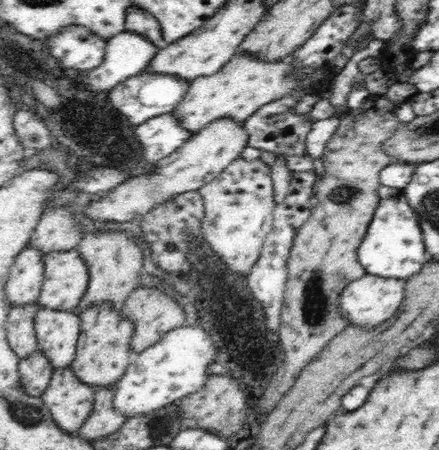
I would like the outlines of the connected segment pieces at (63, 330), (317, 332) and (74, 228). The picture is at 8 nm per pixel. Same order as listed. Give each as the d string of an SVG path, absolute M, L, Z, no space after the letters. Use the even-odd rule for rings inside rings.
M39 308L34 315L34 330L37 340L37 350L49 361L54 370L71 366L74 360L77 340L81 331L81 318L73 311L48 310Z
M382 96L368 97L364 107L347 108L340 116L338 128L334 131L330 140L326 142L322 163L326 172L319 177L315 186L314 203L309 219L302 224L294 237L292 248L287 260L287 279L285 284L284 304L280 312L279 338L284 350L284 366L280 366L274 372L268 388L260 399L251 401L251 412L260 413L260 416L269 415L280 403L280 400L293 388L296 378L309 362L312 362L324 350L324 347L339 332L342 332L349 324L347 318L338 314L339 294L347 284L358 280L365 275L362 265L357 259L357 248L361 243L366 229L372 220L374 209L378 206L378 188L380 171L390 164L390 156L379 146L398 126L396 111L399 104L384 99Z
M62 206L44 213L34 227L29 246L37 248L41 254L66 252L74 249L83 239L83 229L68 208Z

